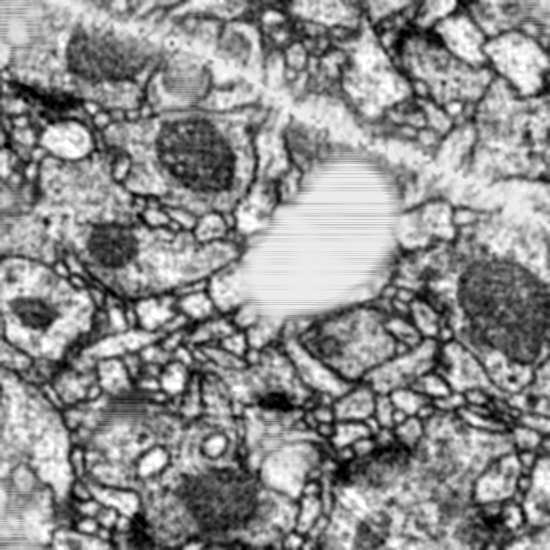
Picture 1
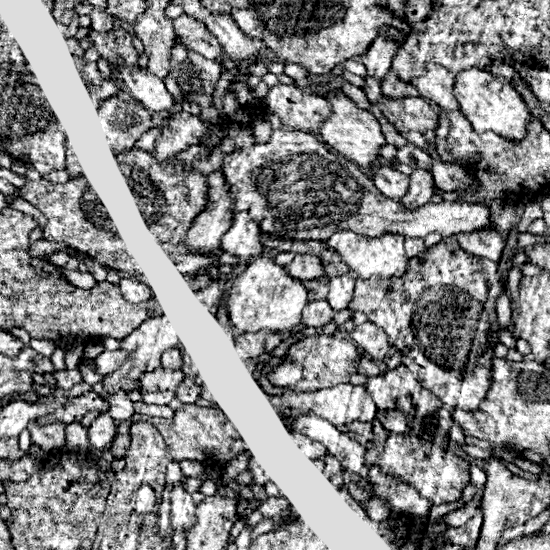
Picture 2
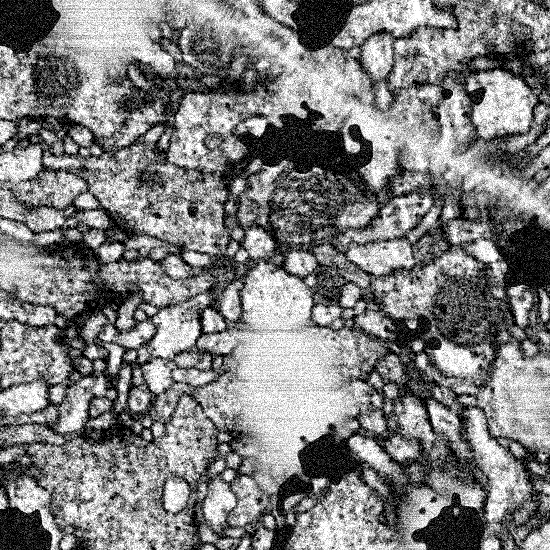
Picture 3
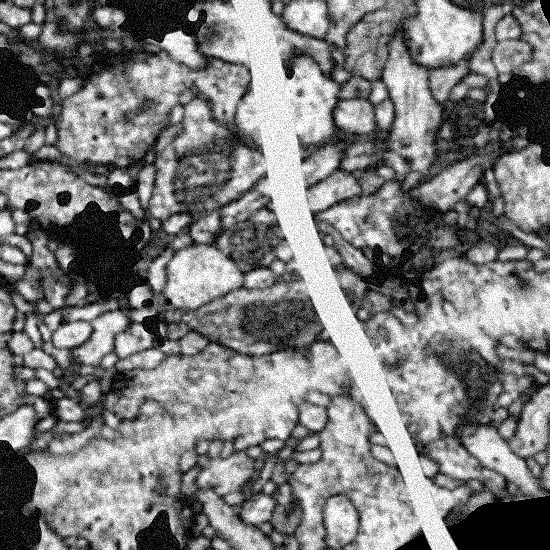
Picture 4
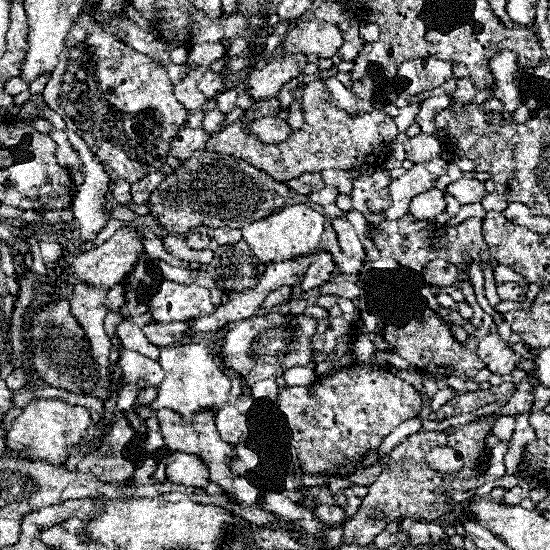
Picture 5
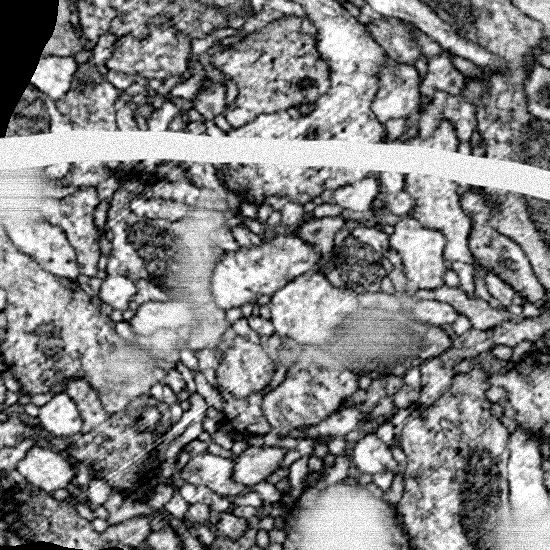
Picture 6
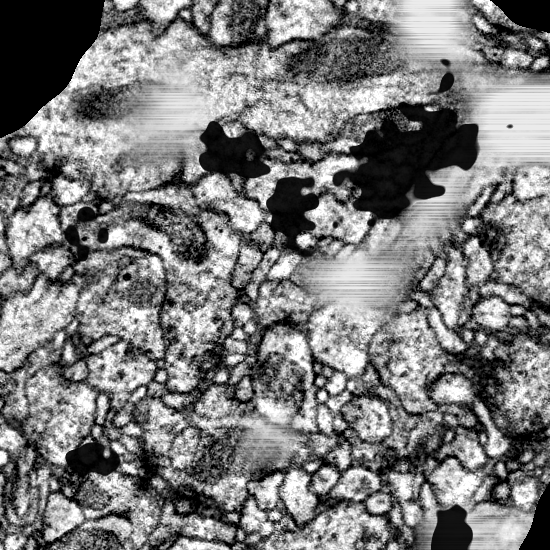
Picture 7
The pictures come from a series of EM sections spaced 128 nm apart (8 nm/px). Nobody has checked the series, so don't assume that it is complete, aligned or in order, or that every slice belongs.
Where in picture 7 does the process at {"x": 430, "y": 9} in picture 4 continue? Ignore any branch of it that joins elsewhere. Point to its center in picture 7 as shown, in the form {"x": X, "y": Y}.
{"x": 302, "y": 12}

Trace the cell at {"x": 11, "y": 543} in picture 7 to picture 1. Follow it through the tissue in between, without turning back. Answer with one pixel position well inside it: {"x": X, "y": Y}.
{"x": 90, "y": 46}

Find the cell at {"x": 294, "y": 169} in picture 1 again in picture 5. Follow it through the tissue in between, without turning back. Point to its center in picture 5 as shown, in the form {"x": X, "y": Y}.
{"x": 295, "y": 306}

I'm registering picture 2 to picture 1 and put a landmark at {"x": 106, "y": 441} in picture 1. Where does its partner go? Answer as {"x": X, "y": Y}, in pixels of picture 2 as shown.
{"x": 35, "y": 498}

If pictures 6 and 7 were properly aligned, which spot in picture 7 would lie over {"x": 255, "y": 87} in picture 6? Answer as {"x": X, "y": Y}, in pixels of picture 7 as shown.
{"x": 133, "y": 320}

